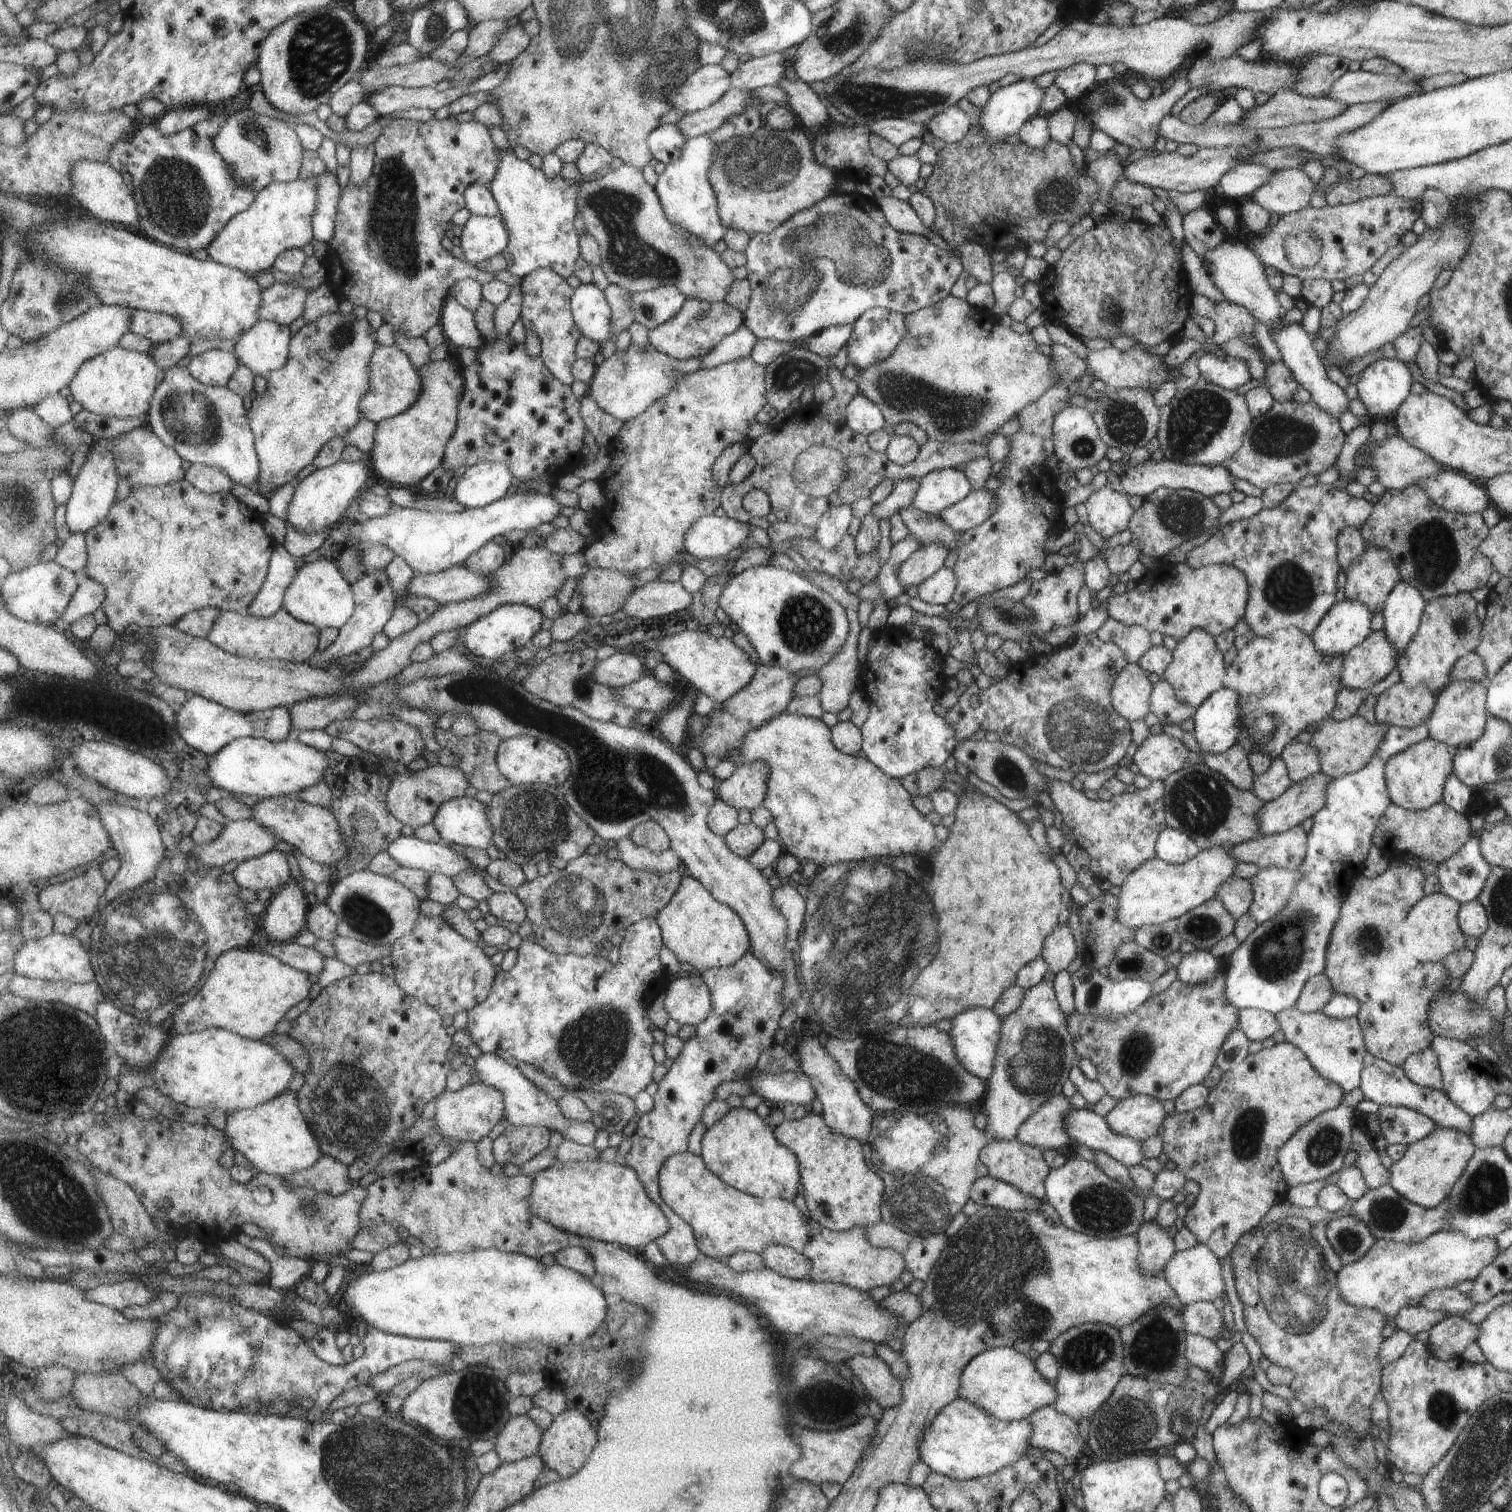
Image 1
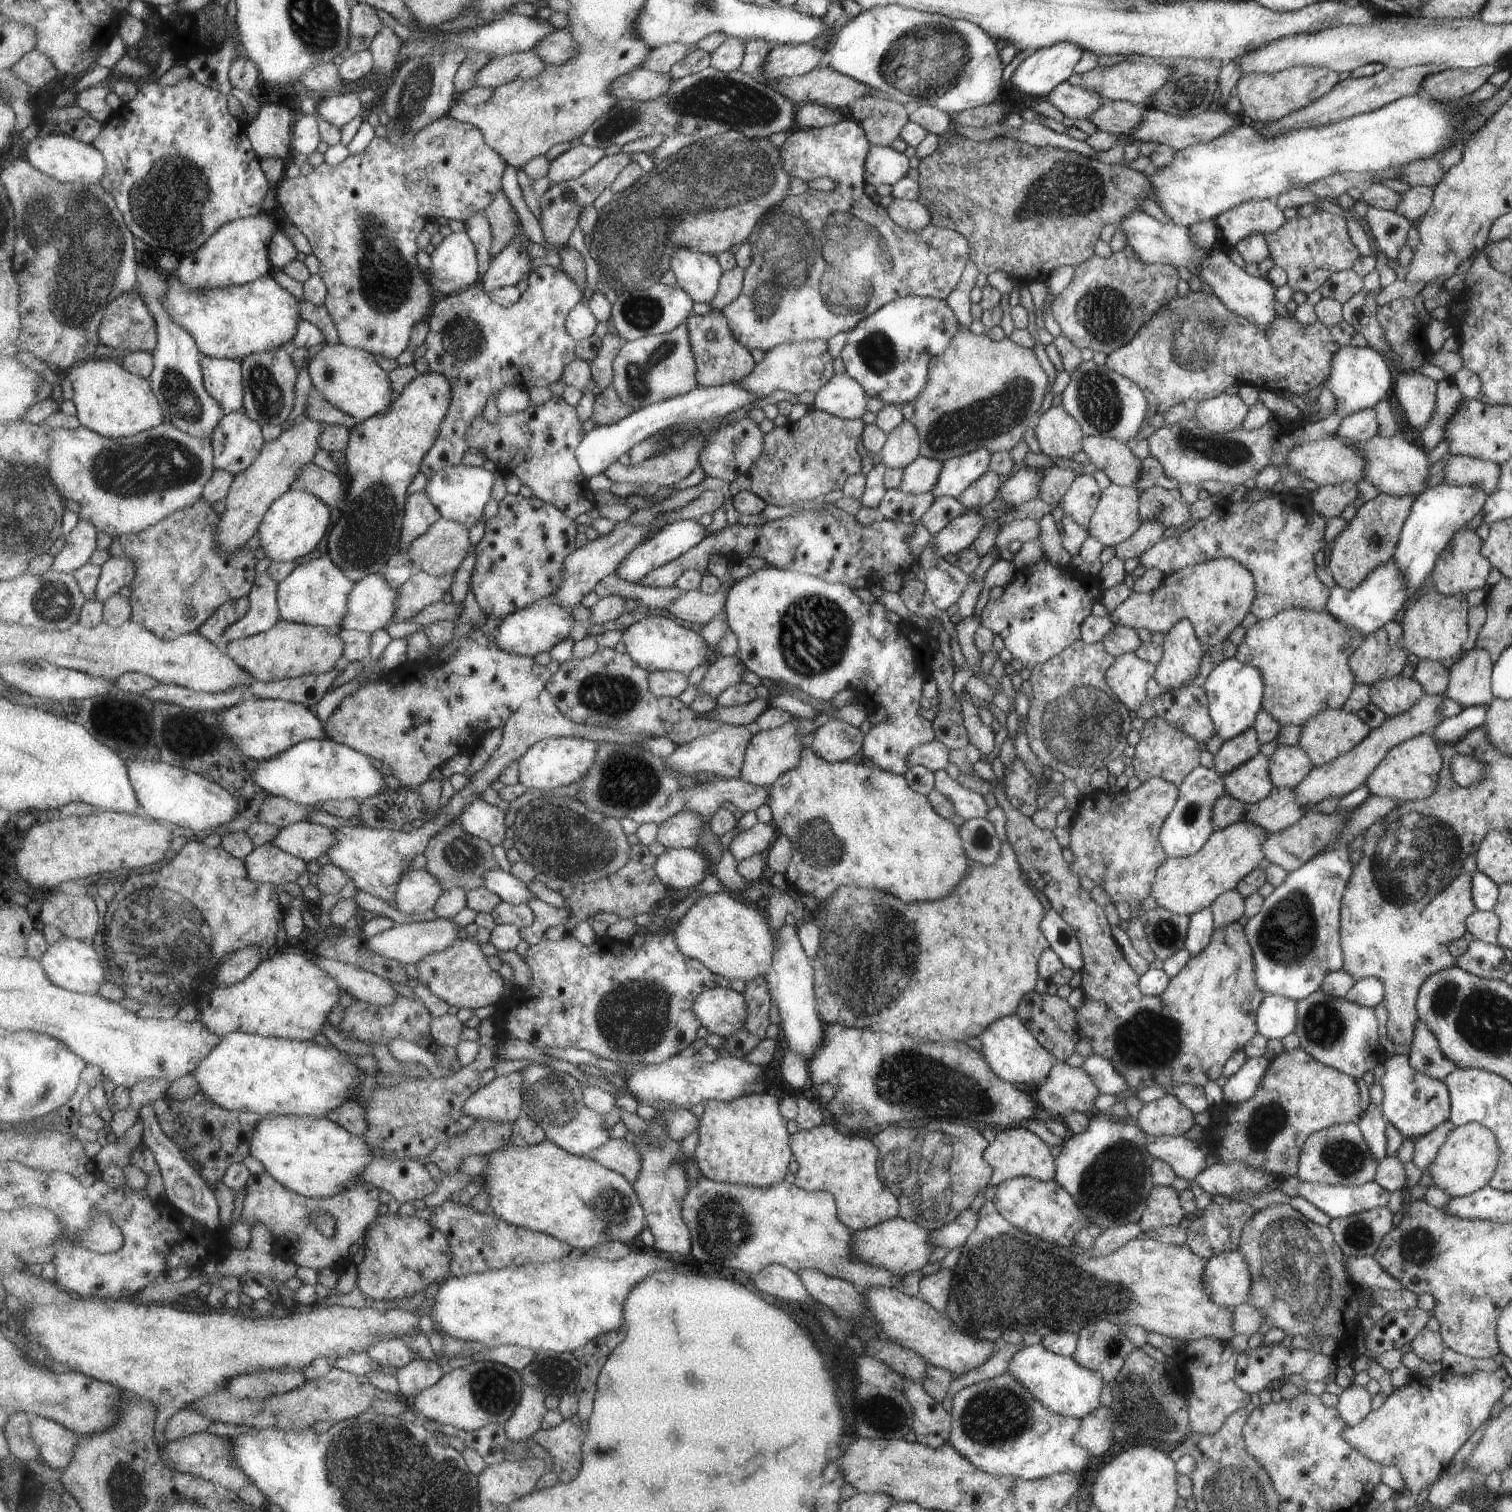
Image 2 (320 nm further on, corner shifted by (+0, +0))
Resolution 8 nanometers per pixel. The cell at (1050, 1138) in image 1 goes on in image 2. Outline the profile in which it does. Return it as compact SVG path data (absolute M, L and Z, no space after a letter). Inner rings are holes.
M1065 1061L1054 1064L1046 1078L1034 1088L1035 1098L1044 1110L1043 1118L1060 1119L1067 1111L1087 1113L1093 1108L1094 1100L1100 1094L1094 1080L1080 1067L1071 1067Z

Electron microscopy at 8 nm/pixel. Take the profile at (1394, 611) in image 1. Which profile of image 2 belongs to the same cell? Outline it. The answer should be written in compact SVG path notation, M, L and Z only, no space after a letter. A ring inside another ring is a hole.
M1445 482L1423 489L1410 506L1409 516L1402 526L1394 563L1404 576L1404 585L1410 598L1418 590L1434 568L1438 554L1452 540L1455 533L1463 528L1486 502L1487 492L1479 485L1453 486Z

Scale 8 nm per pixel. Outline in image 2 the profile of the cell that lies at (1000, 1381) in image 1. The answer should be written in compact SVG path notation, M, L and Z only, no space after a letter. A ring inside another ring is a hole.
M1040 1343L1024 1346L1009 1360L1006 1371L1012 1374L1031 1394L1049 1410L1064 1417L1079 1419L1099 1406L1099 1393L1104 1386L1102 1374L1080 1365L1074 1358L1053 1354Z

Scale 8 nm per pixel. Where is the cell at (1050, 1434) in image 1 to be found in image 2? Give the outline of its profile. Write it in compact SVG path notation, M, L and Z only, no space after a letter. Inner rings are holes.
M1109 1407L1097 1408L1093 1413L1086 1415L1085 1417L1079 1418L1080 1429L1075 1434L1075 1438L1072 1441L1076 1445L1081 1445L1086 1448L1086 1451L1090 1454L1090 1457L1095 1454L1095 1456L1101 1456L1105 1450L1109 1450L1111 1442L1113 1442L1112 1434L1112 1410Z

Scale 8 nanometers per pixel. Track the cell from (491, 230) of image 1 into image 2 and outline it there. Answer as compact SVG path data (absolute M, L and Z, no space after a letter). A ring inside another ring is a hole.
M465 230L444 237L431 256L428 278L439 298L480 284L478 251Z

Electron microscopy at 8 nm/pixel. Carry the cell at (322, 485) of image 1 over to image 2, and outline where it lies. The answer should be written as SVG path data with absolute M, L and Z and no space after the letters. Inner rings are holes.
M288 490L271 505L264 521L258 528L259 546L265 551L265 557L271 562L294 562L305 554L313 552L321 540L327 536L331 526L331 507L314 494Z

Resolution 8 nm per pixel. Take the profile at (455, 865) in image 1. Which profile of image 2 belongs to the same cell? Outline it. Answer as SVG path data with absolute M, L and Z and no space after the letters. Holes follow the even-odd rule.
M500 867L490 870L486 874L486 886L491 892L498 894L503 901L516 905L527 904L535 897L529 886L519 880L513 873L505 872Z

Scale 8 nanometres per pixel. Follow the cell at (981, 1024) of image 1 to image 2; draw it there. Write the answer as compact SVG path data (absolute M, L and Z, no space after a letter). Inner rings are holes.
M1015 1015L998 1018L979 1035L983 1058L990 1069L1000 1078L1015 1085L1037 1087L1053 1068L1049 1061L1050 1052L1030 1033L1027 1026Z

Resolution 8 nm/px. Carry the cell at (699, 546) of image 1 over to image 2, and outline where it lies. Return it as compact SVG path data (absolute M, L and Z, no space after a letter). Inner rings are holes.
M682 519L669 523L648 541L641 543L634 551L631 551L626 559L621 561L614 574L627 582L640 583L653 569L665 566L669 561L679 558L690 548L697 546L708 533L708 529L701 526L695 519Z

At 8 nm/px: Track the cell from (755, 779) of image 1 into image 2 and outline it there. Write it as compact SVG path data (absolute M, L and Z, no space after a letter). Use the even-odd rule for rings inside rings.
M797 716L781 723L781 726L777 728L759 731L749 743L741 779L760 787L769 788L786 770L794 769L798 765L803 750L800 740L813 732L815 732L813 722Z

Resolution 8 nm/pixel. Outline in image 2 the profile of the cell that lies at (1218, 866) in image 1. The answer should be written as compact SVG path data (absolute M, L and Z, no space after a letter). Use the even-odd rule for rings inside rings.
M1236 822L1210 834L1206 844L1188 857L1166 857L1156 869L1150 896L1169 912L1186 915L1208 907L1221 894L1237 888L1237 884L1256 866L1265 863L1262 850L1266 830L1252 822Z

